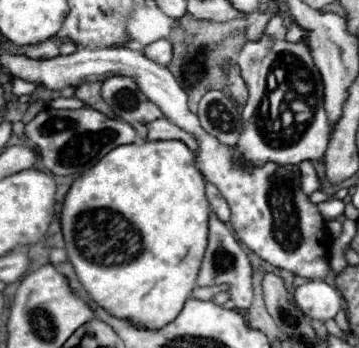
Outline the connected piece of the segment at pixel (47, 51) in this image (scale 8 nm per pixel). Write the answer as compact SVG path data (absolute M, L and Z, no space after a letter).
M47 40L47 42L39 44L39 46L23 48L23 52L25 52L29 58L41 60L41 58L53 58L53 56L57 56L57 54L59 54L59 46L57 46L55 40Z

